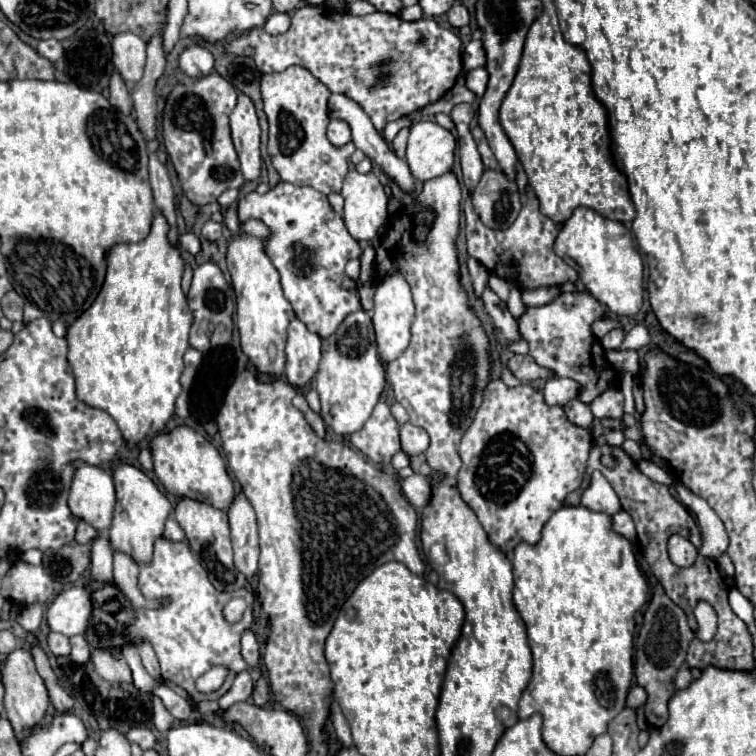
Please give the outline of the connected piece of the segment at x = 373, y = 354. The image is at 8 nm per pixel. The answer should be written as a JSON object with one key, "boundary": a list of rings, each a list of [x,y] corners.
{"boundary":[[[365,310],[349,314],[337,332],[323,340],[315,388],[321,398],[321,418],[335,434],[351,436],[363,428],[385,388],[385,368],[377,352],[371,316]]]}

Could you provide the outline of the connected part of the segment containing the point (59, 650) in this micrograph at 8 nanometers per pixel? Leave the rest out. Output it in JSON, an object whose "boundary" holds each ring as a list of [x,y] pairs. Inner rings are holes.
{"boundary":[[[49,632],[47,644],[49,644],[51,654],[55,654],[55,656],[65,656],[65,654],[69,654],[69,650],[71,650],[71,648],[69,648],[69,638],[63,636],[63,634],[57,634],[57,632]]]}

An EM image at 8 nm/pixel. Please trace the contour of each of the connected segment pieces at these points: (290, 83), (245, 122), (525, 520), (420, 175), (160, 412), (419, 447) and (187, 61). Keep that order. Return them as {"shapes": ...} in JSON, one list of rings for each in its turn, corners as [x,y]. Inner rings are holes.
{"shapes":[[[[291,66],[277,74],[265,74],[261,78],[261,94],[265,114],[269,118],[267,150],[281,180],[297,186],[311,186],[323,194],[341,192],[345,174],[349,170],[349,156],[353,154],[355,144],[349,142],[345,146],[333,146],[327,140],[327,98],[331,96],[327,86],[315,80],[305,68]]],[[[239,94],[237,106],[231,112],[231,136],[241,162],[241,174],[245,180],[257,180],[261,174],[261,154],[259,136],[261,128],[257,122],[255,106],[249,96]]],[[[491,380],[483,388],[483,404],[479,406],[459,444],[463,464],[455,476],[457,490],[465,504],[477,514],[489,540],[503,554],[509,554],[519,542],[535,546],[541,540],[541,530],[551,518],[553,510],[559,510],[565,496],[581,486],[591,446],[591,432],[585,428],[575,428],[575,424],[567,420],[561,406],[543,404],[541,390],[535,390],[529,384],[509,388],[501,380]]],[[[421,120],[411,126],[406,161],[413,176],[421,182],[449,172],[455,158],[455,138],[433,120]]],[[[157,214],[155,220],[153,220],[153,228],[151,228],[151,232],[145,240],[141,240],[137,244],[117,244],[115,248],[111,248],[109,254],[107,254],[107,276],[105,276],[105,282],[103,282],[103,288],[101,288],[99,296],[95,298],[95,304],[89,310],[85,310],[67,330],[69,364],[73,368],[73,376],[75,376],[75,382],[77,382],[77,398],[83,404],[91,406],[91,408],[105,410],[117,422],[117,426],[123,434],[123,440],[127,444],[127,450],[135,450],[139,442],[143,442],[147,438],[153,438],[153,436],[157,436],[159,432],[165,430],[169,418],[175,412],[175,398],[181,392],[179,376],[183,372],[183,354],[189,348],[187,338],[189,338],[189,328],[191,328],[191,322],[193,322],[193,316],[191,316],[191,310],[187,306],[187,298],[181,292],[181,276],[183,276],[183,266],[185,264],[183,264],[183,258],[179,256],[179,250],[167,242],[167,232],[169,232],[169,226],[167,226],[165,218],[161,214]]],[[[407,422],[401,426],[401,448],[409,456],[423,454],[429,448],[429,434],[423,428]]],[[[191,44],[179,54],[179,68],[187,72],[187,76],[191,78],[209,74],[213,70],[213,64],[215,64],[215,58],[211,50],[203,44]]]]}

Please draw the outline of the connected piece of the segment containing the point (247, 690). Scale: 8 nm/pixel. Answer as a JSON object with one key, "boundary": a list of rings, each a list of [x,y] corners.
{"boundary":[[[247,670],[239,672],[237,678],[234,679],[234,682],[231,686],[231,690],[219,698],[219,708],[221,710],[227,710],[229,706],[233,706],[235,702],[245,702],[249,700],[253,692],[253,680],[251,680],[251,674]]]}

